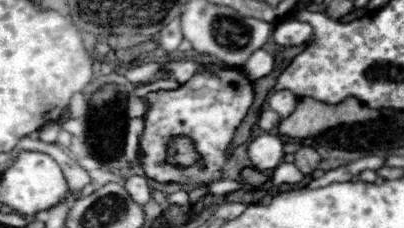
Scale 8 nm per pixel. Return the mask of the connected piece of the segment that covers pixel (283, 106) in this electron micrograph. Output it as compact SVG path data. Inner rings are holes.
M289 90L273 92L273 94L269 96L269 106L271 106L271 110L275 110L281 118L287 118L287 116L295 110L297 98L295 98L295 94L289 92Z

